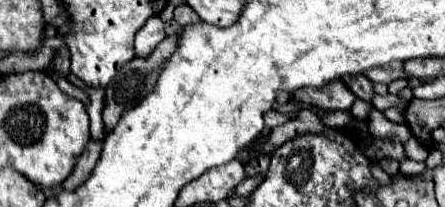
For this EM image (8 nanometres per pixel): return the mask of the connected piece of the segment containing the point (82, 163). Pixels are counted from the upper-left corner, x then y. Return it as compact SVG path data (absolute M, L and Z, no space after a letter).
M91 139L91 141L87 143L85 151L81 153L81 157L79 157L73 173L67 177L67 181L63 181L63 189L65 189L65 191L75 191L83 181L87 181L87 177L89 177L91 171L93 171L93 167L97 165L99 153L101 153L101 143L97 143L97 141Z

